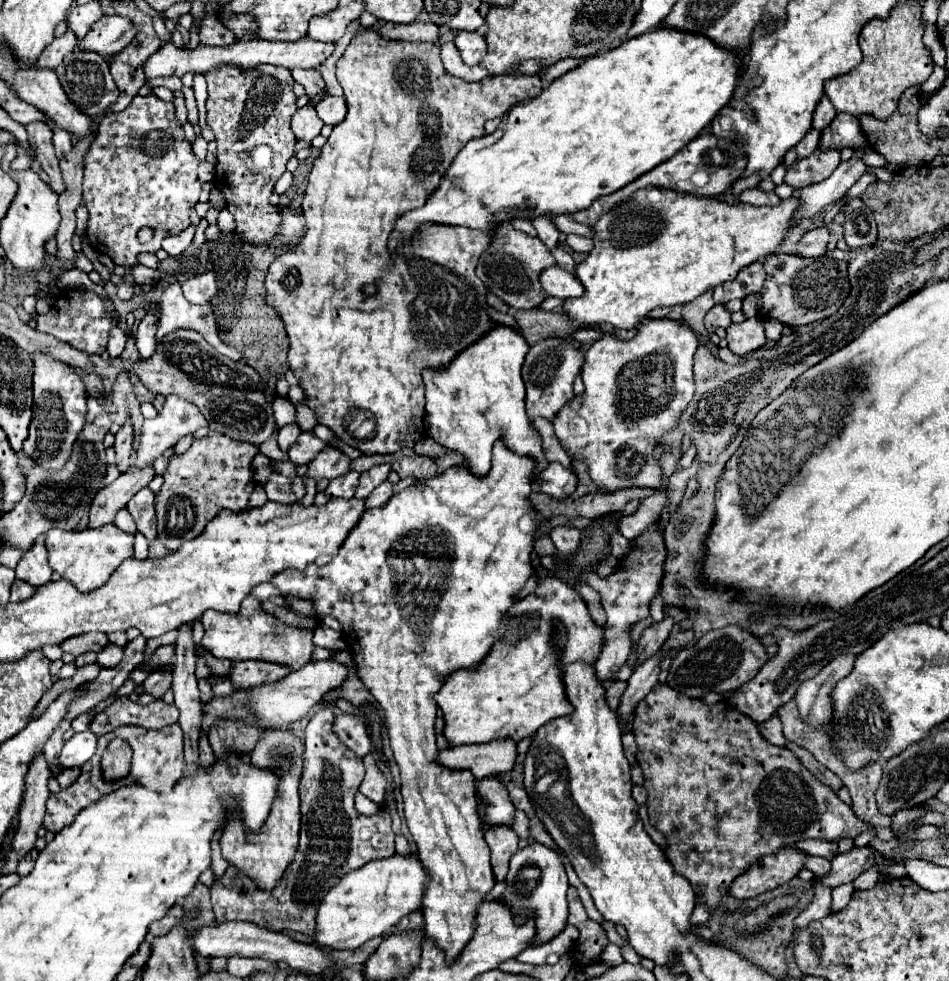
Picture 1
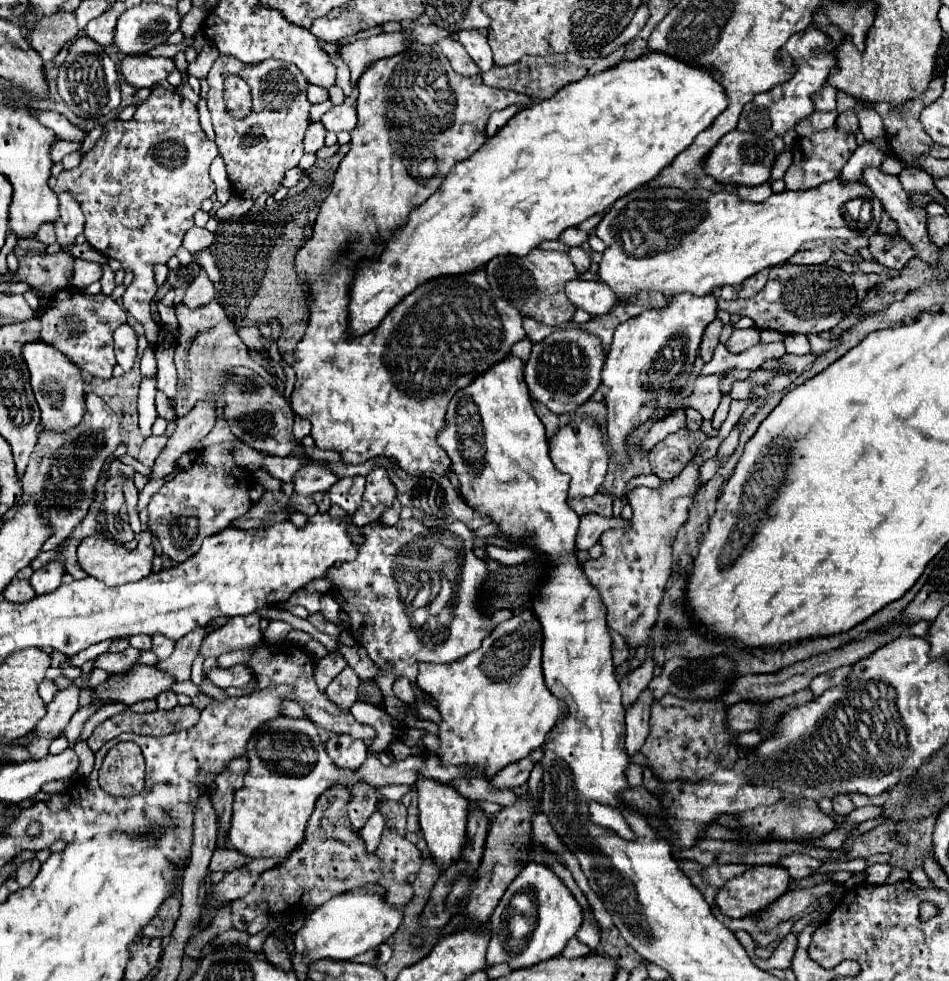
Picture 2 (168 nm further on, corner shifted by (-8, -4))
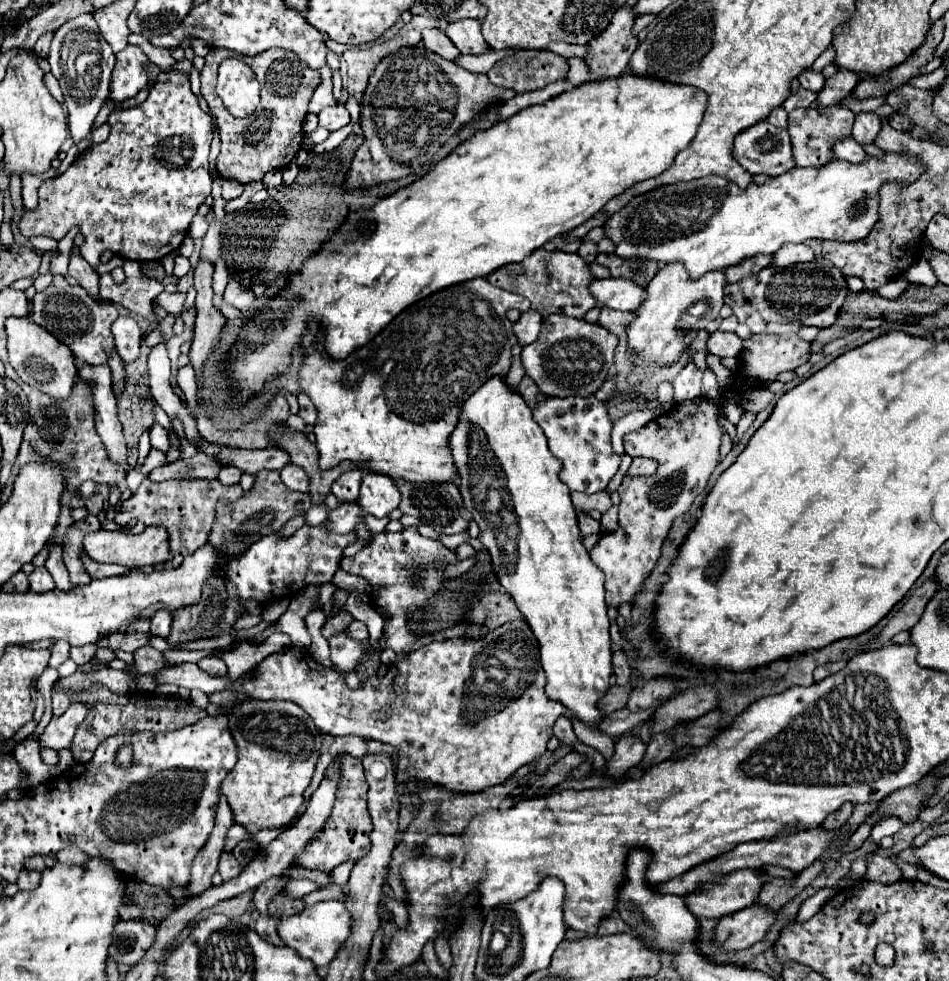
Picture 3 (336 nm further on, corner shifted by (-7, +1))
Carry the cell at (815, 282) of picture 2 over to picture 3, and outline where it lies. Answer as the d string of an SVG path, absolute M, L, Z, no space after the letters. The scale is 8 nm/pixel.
M799 263L791 267L765 267L759 271L759 275L751 275L747 279L741 279L741 283L731 283L725 287L725 303L733 309L733 315L739 323L747 325L751 333L789 333L799 331L805 325L815 327L829 327L835 323L839 307L847 299L847 279L839 273L839 269L823 269L823 271L811 271L809 263Z

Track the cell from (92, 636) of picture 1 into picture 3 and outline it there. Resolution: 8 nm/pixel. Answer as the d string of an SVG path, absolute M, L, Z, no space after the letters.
M151 645L139 647L135 651L135 675L155 675L163 667L171 667L173 663L167 663L163 659L163 653L153 649Z

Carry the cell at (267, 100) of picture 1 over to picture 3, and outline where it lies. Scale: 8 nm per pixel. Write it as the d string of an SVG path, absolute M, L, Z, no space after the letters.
M279 47L267 49L255 57L245 57L243 61L257 73L261 83L261 103L257 111L245 119L235 119L224 107L221 99L215 93L217 69L223 59L237 57L239 53L227 49L211 49L205 57L205 67L201 71L201 95L207 105L213 109L219 129L221 129L221 153L217 157L217 171L225 179L235 179L239 183L261 181L263 175L271 169L285 169L297 155L303 145L303 121L307 115L307 103L321 83L319 71L307 67L293 51L283 51Z

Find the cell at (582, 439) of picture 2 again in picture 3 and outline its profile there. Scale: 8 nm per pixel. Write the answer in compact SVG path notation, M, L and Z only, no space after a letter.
M595 395L587 397L547 397L533 409L535 421L543 427L549 441L549 451L561 459L559 479L571 491L599 493L607 487L611 477L617 473L621 457L611 449L611 419L607 405L597 401Z

